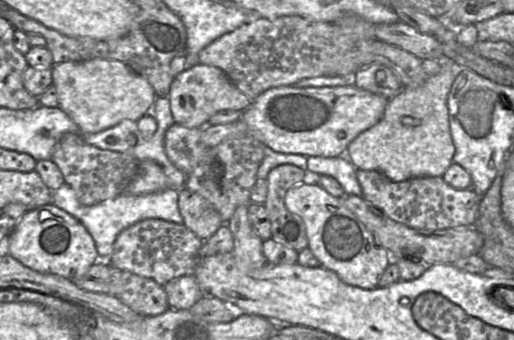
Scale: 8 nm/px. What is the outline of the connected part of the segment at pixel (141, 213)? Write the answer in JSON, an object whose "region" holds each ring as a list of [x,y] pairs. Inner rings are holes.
{"region":[[[64,184],[52,192],[52,205],[64,210],[78,219],[92,236],[98,252],[98,261],[108,262],[118,235],[125,229],[147,219],[160,219],[176,224],[183,224],[178,208],[179,190],[167,189],[142,196],[122,193],[97,205],[83,206],[77,200],[71,187]]]}

